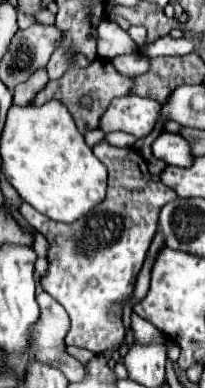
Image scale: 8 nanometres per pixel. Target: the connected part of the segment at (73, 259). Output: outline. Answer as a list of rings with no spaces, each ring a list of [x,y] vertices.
[[[107,140],[95,144],[93,154],[97,154],[109,170],[107,196],[91,210],[93,214],[65,224],[47,218],[27,202],[21,204],[19,212],[29,226],[41,232],[49,242],[49,268],[41,278],[41,286],[67,310],[71,318],[65,344],[101,354],[103,350],[117,346],[125,336],[125,326],[119,318],[121,304],[135,288],[137,274],[157,232],[161,208],[175,200],[177,194],[161,182],[151,182],[147,162],[135,148],[131,148],[131,162],[129,148],[115,148]]]

